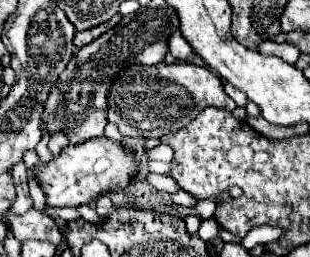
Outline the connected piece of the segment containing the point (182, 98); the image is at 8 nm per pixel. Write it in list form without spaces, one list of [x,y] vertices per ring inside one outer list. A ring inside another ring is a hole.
[[[190,62],[134,66],[118,74],[108,94],[108,120],[118,124],[122,136],[126,138],[162,138],[168,132],[188,126],[208,106],[228,112],[236,108],[234,100],[224,92],[222,80],[204,66]],[[134,66],[138,66],[136,72]]]

